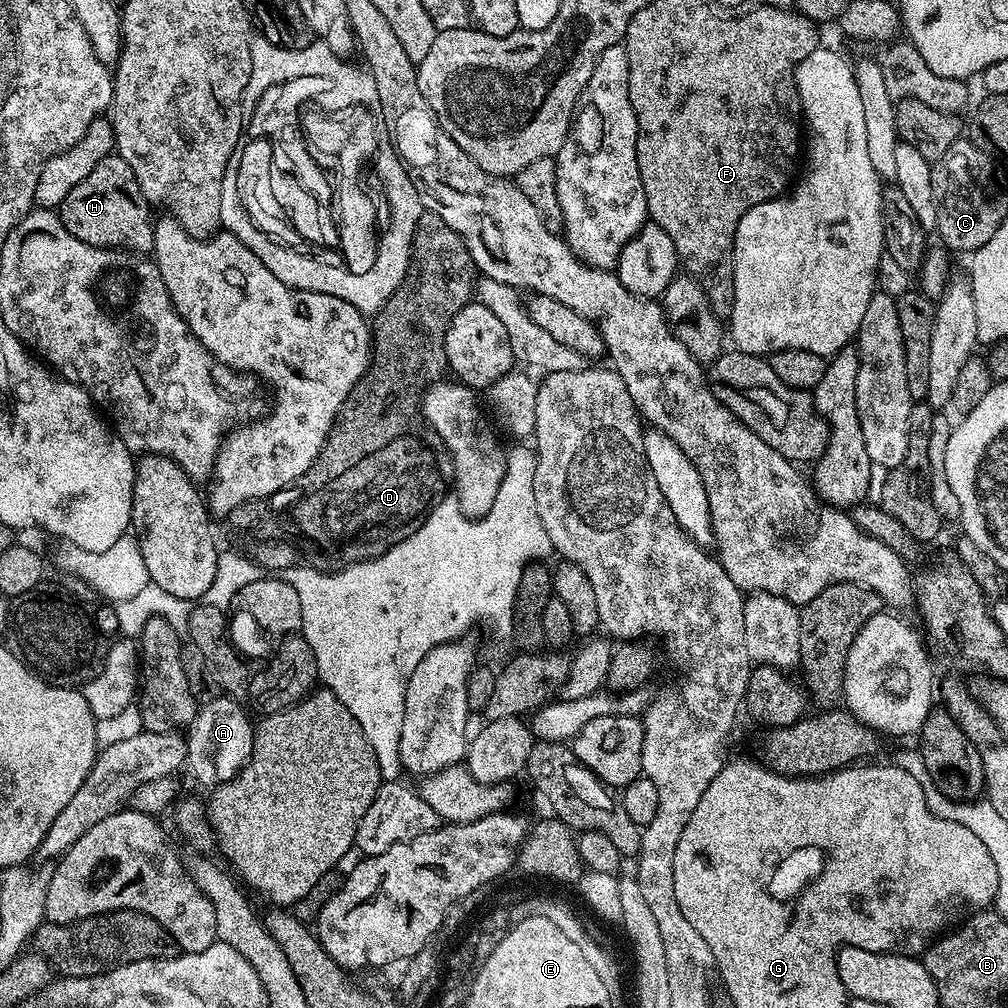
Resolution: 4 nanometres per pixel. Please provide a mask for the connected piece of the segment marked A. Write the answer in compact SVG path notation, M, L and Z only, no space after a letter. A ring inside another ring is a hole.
M227 694L213 695L197 707L196 717L186 729L188 741L187 771L196 775L200 784L219 786L238 775L252 753L254 742L254 720L248 717L239 699Z

